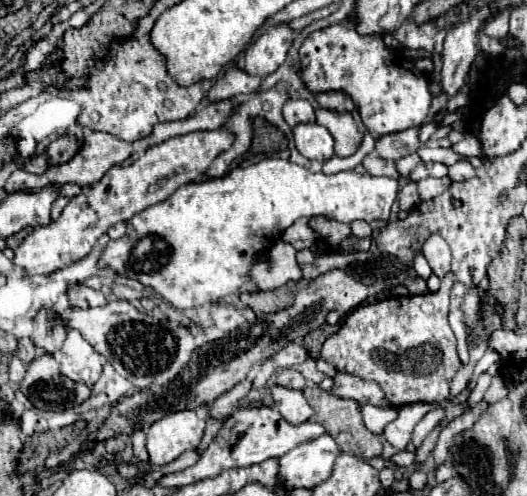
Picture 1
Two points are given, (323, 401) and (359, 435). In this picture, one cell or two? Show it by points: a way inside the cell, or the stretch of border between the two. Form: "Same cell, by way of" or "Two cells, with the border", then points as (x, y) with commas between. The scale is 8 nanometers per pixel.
Same cell, by way of (337, 420)

